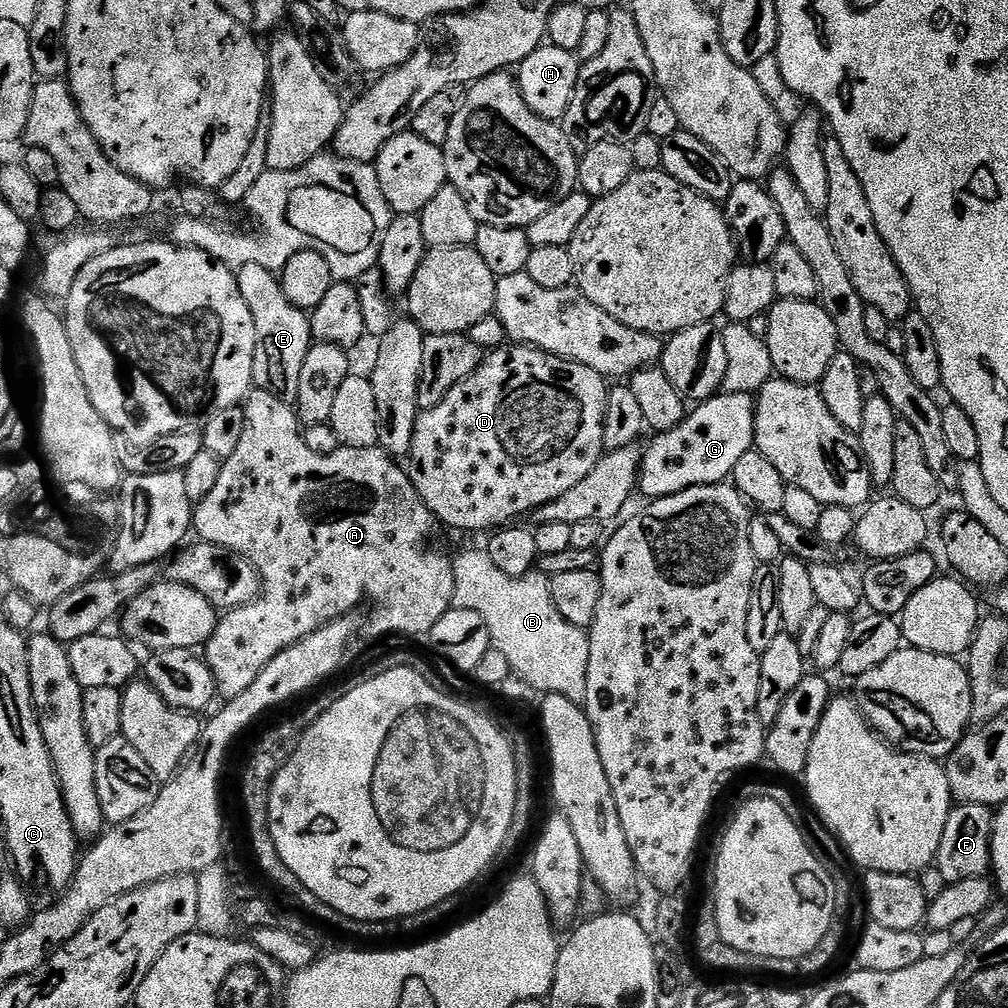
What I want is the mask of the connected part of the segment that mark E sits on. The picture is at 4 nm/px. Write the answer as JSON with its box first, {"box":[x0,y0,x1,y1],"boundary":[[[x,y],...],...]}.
{"box":[236,265,314,401],"boundary":[[[239,265],[236,281],[238,290],[242,290],[242,298],[246,298],[246,306],[250,306],[254,314],[256,353],[252,378],[255,387],[283,400],[295,401],[298,394],[298,378],[302,378],[302,362],[306,362],[306,354],[314,343],[309,313],[294,306],[290,298],[286,298],[279,275],[266,270],[266,266]]]}

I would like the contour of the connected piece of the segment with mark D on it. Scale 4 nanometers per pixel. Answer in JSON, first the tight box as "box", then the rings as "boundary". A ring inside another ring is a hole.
{"box":[406,342,609,534],"boundary":[[[508,342],[503,348],[491,349],[481,359],[478,367],[462,382],[458,382],[458,386],[454,386],[454,390],[450,390],[450,394],[446,394],[446,398],[438,402],[438,406],[421,411],[414,426],[414,442],[410,459],[407,461],[409,464],[406,464],[408,477],[412,479],[412,485],[418,490],[422,502],[431,510],[433,517],[439,523],[441,520],[448,528],[457,528],[460,532],[488,534],[493,530],[515,525],[519,521],[516,520],[519,516],[531,517],[532,512],[546,506],[546,502],[554,502],[556,498],[562,498],[573,486],[578,486],[578,482],[582,482],[582,478],[586,478],[590,470],[594,470],[594,466],[606,451],[602,430],[606,418],[609,387],[609,381],[594,370],[590,370],[590,366],[582,366],[573,360],[564,360],[560,356],[544,352],[541,348]]]}

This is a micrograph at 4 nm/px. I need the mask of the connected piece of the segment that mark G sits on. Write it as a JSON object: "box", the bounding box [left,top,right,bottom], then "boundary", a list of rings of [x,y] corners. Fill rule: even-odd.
{"box":[638,391,756,498],"boundary":[[[721,391],[693,408],[696,409],[693,412],[691,409],[677,428],[653,435],[652,445],[643,449],[644,461],[640,463],[638,488],[648,498],[673,496],[694,486],[725,483],[731,477],[734,466],[738,466],[742,454],[753,451],[756,443],[756,402],[753,393]]]}

